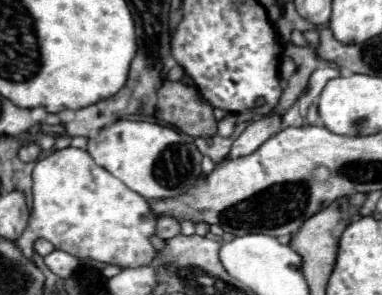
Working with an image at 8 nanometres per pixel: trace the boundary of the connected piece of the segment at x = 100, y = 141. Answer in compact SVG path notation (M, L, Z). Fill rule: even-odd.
M120 119L100 129L96 137L88 139L88 153L96 165L110 171L146 199L172 199L184 195L196 185L202 173L202 153L196 145L176 129L152 121Z

